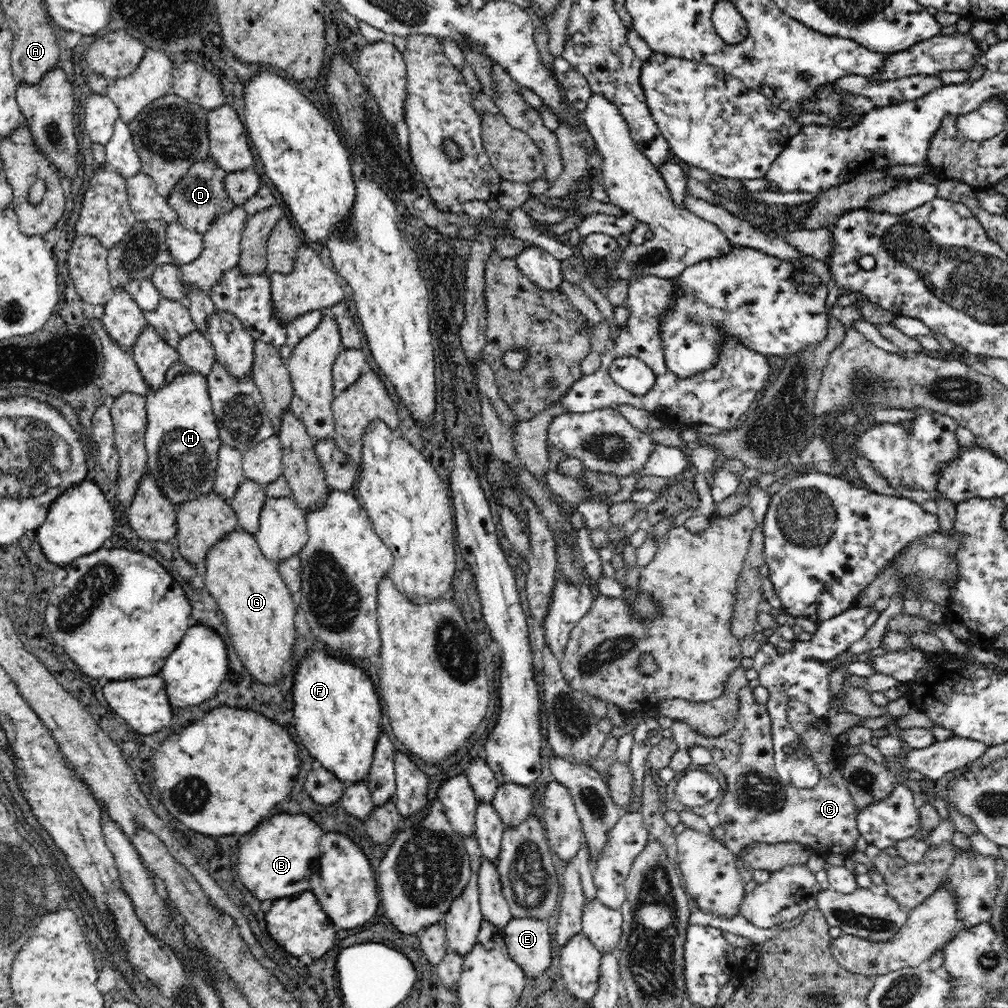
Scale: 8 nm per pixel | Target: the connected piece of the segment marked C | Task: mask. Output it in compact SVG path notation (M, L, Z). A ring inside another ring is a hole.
M748 685L742 687L738 693L739 712L737 714L734 728L717 737L709 737L694 730L692 726L684 721L674 720L668 729L668 734L674 739L679 751L687 752L691 746L702 746L712 755L716 768L726 777L728 788L717 807L717 816L720 826L724 828L725 846L733 854L740 856L746 848L752 848L754 844L766 843L800 843L809 847L818 855L826 858L830 854L843 854L847 856L854 851L859 830L857 829L856 815L859 808L855 805L843 777L843 748L836 736L832 736L828 730L828 721L813 716L810 708L805 702L791 697L786 706L786 716L790 728L807 745L807 750L813 760L820 766L821 777L813 788L800 789L793 787L778 777L774 769L774 749L771 737L771 718L765 704L758 704L754 699L753 689Z

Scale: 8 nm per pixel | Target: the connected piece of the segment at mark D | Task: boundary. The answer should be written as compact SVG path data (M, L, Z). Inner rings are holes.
M208 156L204 160L195 162L189 172L178 182L176 188L167 196L170 208L177 212L176 222L189 229L204 234L219 216L224 216L235 207L227 195L223 180L226 171L218 166L216 161Z

